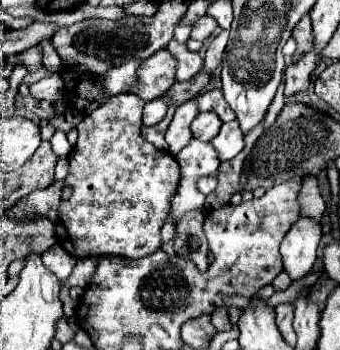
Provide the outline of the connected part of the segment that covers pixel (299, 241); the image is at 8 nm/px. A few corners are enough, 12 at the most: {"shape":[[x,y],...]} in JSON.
{"shape":[[301,215],[281,241],[283,267],[293,281],[317,259],[321,223]]}

